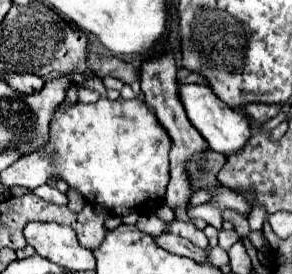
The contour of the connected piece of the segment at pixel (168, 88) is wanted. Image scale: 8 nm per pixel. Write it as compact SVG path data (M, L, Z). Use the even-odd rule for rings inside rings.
M166 52L166 54L158 56L158 58L152 58L152 60L144 62L140 74L142 74L140 84L142 84L142 92L146 96L146 104L150 108L154 108L154 114L156 114L158 122L164 126L164 130L168 132L168 136L172 140L172 148L170 148L170 184L168 184L168 192L166 192L164 200L172 210L178 208L178 206L186 208L190 196L194 194L194 190L192 190L192 186L188 182L184 166L186 166L188 156L206 150L206 140L202 140L200 132L190 124L190 120L186 116L186 110L182 108L182 102L178 98L178 80L176 80L174 54Z

